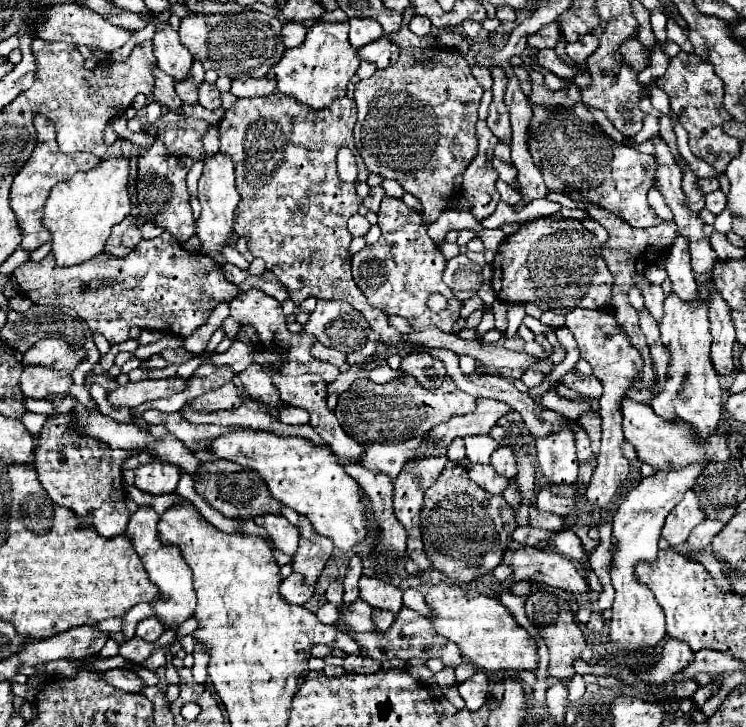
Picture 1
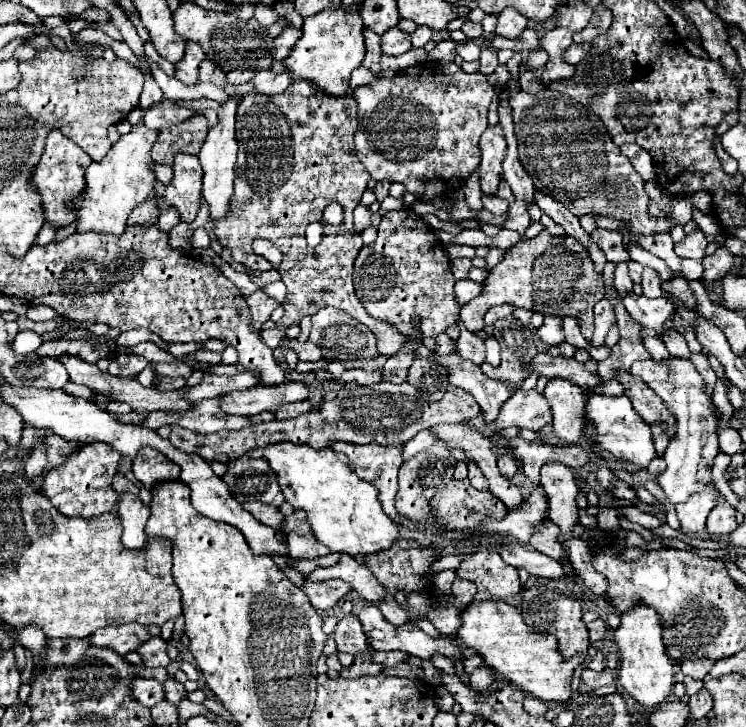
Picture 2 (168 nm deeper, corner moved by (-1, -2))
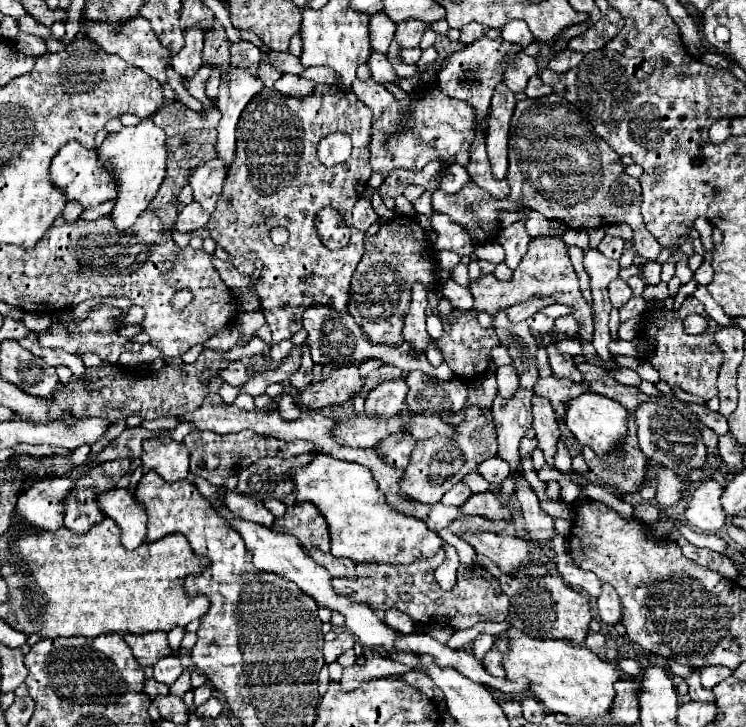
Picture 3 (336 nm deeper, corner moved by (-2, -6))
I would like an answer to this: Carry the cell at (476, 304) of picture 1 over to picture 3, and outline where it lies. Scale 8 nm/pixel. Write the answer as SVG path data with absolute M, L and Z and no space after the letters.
M532 238L530 246L528 246L528 254L520 260L520 266L514 270L514 274L508 282L498 280L494 274L484 274L484 276L480 276L478 282L470 284L470 292L474 296L474 310L488 312L490 316L496 316L498 310L502 310L506 306L526 302L528 298L554 298L558 304L572 308L570 316L576 318L580 324L580 332L578 332L580 342L582 344L592 342L592 334L594 334L592 306L590 306L590 302L586 302L582 298L582 290L578 286L578 276L572 268L566 248L562 246L562 240L558 240L558 238Z

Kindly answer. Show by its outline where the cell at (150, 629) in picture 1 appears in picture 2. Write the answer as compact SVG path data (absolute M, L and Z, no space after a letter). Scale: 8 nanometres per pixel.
M151 638L151 642L139 646L137 650L145 662L145 666L163 666L167 668L171 664L167 656L167 644L163 638Z

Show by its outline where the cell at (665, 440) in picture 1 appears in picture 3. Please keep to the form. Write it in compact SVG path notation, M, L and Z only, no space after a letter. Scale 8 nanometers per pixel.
M584 392L580 394L580 398L572 398L572 402L568 404L570 408L564 416L564 424L570 428L570 432L582 446L592 448L602 458L604 454L614 454L620 450L628 432L628 416L630 416L628 410L624 410L624 406L594 392Z

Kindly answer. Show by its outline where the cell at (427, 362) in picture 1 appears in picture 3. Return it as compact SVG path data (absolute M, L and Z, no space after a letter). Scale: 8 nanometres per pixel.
M410 372L406 376L408 396L406 404L416 414L450 414L464 406L468 386L462 380L444 382L424 372Z

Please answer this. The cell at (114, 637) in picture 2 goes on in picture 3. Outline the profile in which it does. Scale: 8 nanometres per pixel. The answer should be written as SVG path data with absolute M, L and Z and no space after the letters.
M148 632L142 636L136 634L122 634L124 642L130 646L134 658L142 668L154 666L158 658L170 654L170 646L164 632Z

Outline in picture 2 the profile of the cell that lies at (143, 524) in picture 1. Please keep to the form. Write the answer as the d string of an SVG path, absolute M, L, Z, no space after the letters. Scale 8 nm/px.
M123 492L117 498L119 506L119 518L123 522L123 534L121 542L125 548L139 550L139 546L145 546L147 534L145 524L149 520L149 506L139 500L139 496L131 492Z

